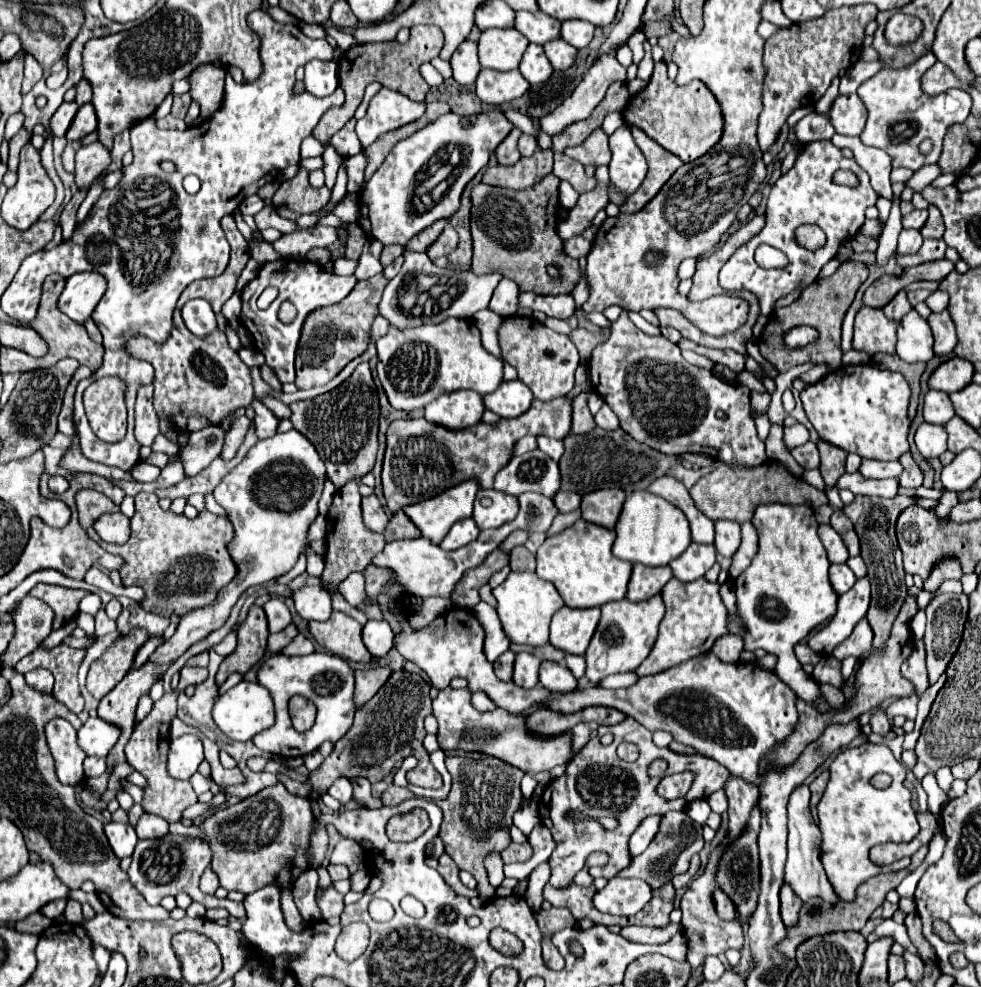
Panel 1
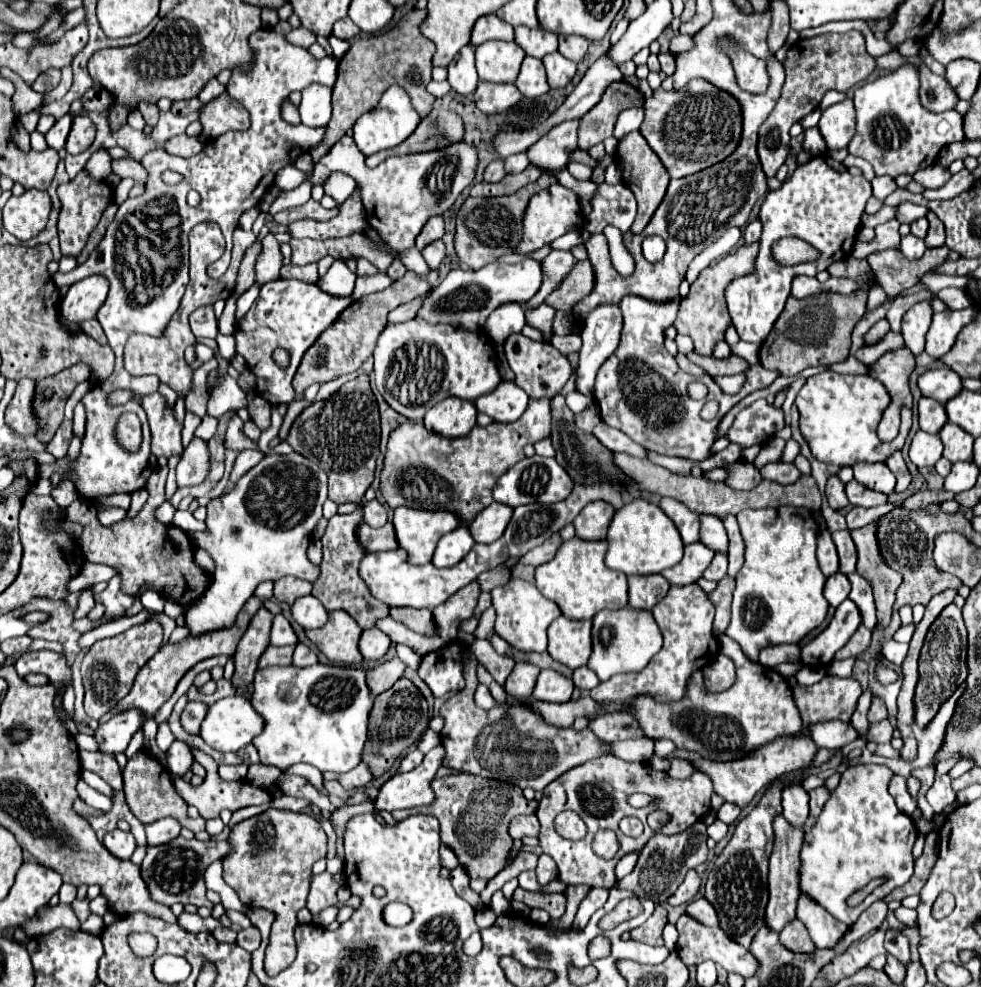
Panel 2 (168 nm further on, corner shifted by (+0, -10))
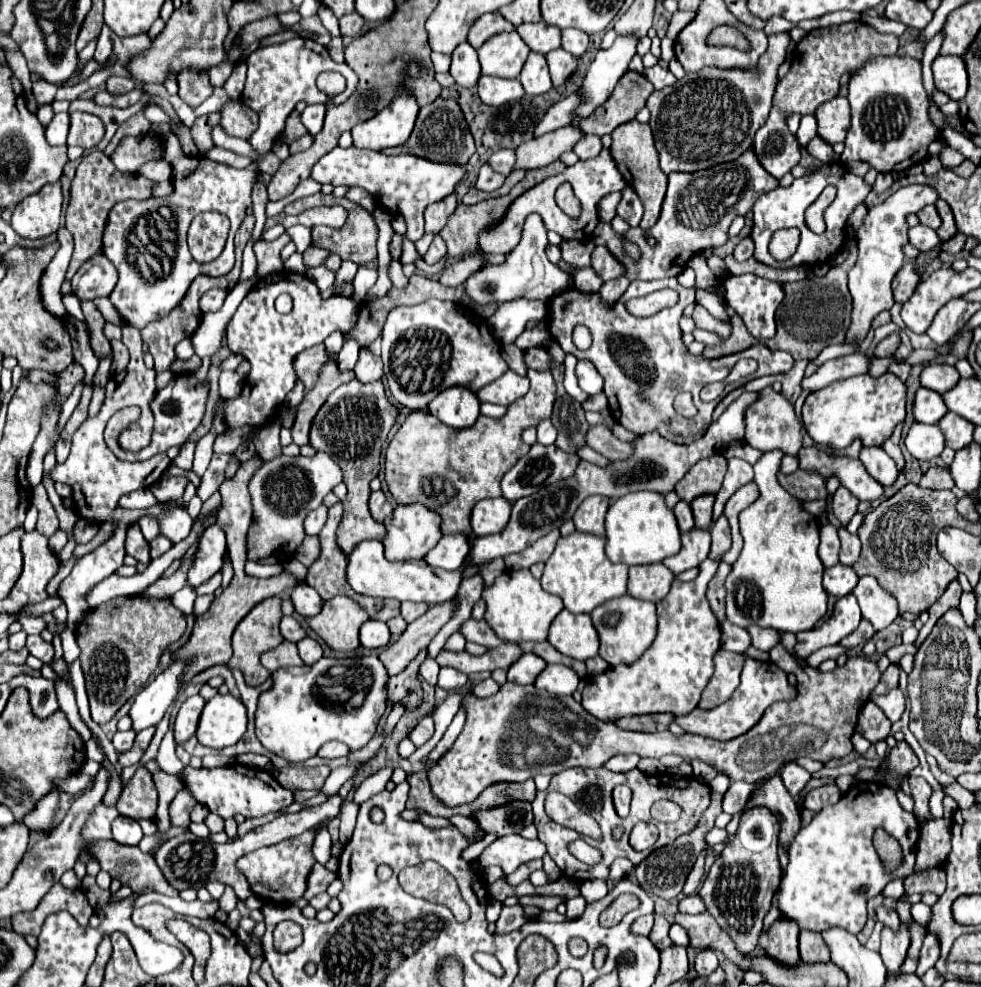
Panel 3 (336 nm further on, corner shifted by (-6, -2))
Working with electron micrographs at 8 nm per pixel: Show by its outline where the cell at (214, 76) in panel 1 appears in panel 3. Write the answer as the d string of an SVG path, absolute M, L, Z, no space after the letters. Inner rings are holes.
M229 100L221 108L221 126L229 136L249 140L249 136L257 130L257 114L241 100Z

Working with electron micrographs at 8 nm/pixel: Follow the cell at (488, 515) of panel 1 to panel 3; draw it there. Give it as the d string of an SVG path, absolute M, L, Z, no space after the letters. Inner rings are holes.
M489 498L481 500L475 504L471 512L471 528L475 536L485 536L485 534L497 534L505 528L509 522L511 514L511 502L505 498Z

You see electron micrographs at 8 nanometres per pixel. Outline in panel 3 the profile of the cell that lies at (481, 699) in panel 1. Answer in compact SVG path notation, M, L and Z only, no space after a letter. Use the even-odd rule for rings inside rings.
M487 678L487 680L481 680L481 682L473 688L473 694L475 694L477 698L485 698L485 696L493 696L497 690L499 690L499 684L497 684L493 678Z

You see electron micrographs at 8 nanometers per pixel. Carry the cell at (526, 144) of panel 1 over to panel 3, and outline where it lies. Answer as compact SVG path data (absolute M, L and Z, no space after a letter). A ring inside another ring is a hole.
M499 150L487 160L487 164L493 168L493 172L499 172L503 176L509 176L509 172L513 168L513 162L515 162L515 152L513 150Z

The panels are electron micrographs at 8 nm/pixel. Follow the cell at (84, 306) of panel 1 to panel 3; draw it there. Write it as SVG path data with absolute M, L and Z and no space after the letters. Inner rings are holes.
M95 254L93 258L89 258L71 278L73 292L79 300L95 300L99 296L109 296L115 284L117 270L103 254Z

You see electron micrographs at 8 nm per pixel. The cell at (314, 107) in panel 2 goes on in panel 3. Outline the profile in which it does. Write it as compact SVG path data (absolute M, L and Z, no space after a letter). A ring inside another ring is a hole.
M311 104L301 114L301 122L311 136L315 136L321 130L323 118L325 118L325 104Z

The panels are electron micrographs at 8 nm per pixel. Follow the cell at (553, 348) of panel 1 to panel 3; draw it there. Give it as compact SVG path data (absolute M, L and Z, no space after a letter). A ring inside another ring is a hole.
M529 348L525 350L525 362L529 368L541 368L541 370L549 370L549 352L541 350L541 348Z

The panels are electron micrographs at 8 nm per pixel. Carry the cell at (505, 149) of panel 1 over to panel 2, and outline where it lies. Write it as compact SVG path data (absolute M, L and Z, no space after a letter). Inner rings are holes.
M493 160L485 170L485 182L499 182L505 176L507 176L507 172L503 166L503 160Z

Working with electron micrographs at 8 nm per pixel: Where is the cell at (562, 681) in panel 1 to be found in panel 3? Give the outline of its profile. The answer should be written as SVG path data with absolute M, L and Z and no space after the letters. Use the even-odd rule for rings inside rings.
M547 664L547 668L537 676L535 686L539 690L547 690L555 696L571 696L577 690L579 676L573 668L563 664Z

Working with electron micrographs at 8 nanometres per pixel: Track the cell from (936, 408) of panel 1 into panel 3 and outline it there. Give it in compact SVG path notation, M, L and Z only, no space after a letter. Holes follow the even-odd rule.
M919 388L913 400L913 418L915 422L923 424L937 424L941 416L947 414L947 406L941 398L941 394L929 390L929 388Z

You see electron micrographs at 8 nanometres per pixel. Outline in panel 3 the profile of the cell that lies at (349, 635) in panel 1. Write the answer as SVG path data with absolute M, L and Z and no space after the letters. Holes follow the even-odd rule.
M335 596L323 604L321 614L307 620L311 630L317 632L323 642L333 650L359 648L359 628L369 616L355 600L347 596Z

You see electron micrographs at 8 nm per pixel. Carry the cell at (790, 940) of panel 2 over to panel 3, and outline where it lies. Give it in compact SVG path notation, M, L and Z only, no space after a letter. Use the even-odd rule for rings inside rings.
M803 930L799 936L799 952L801 960L815 964L815 962L829 962L829 948L825 940L819 934L809 934L809 930Z

